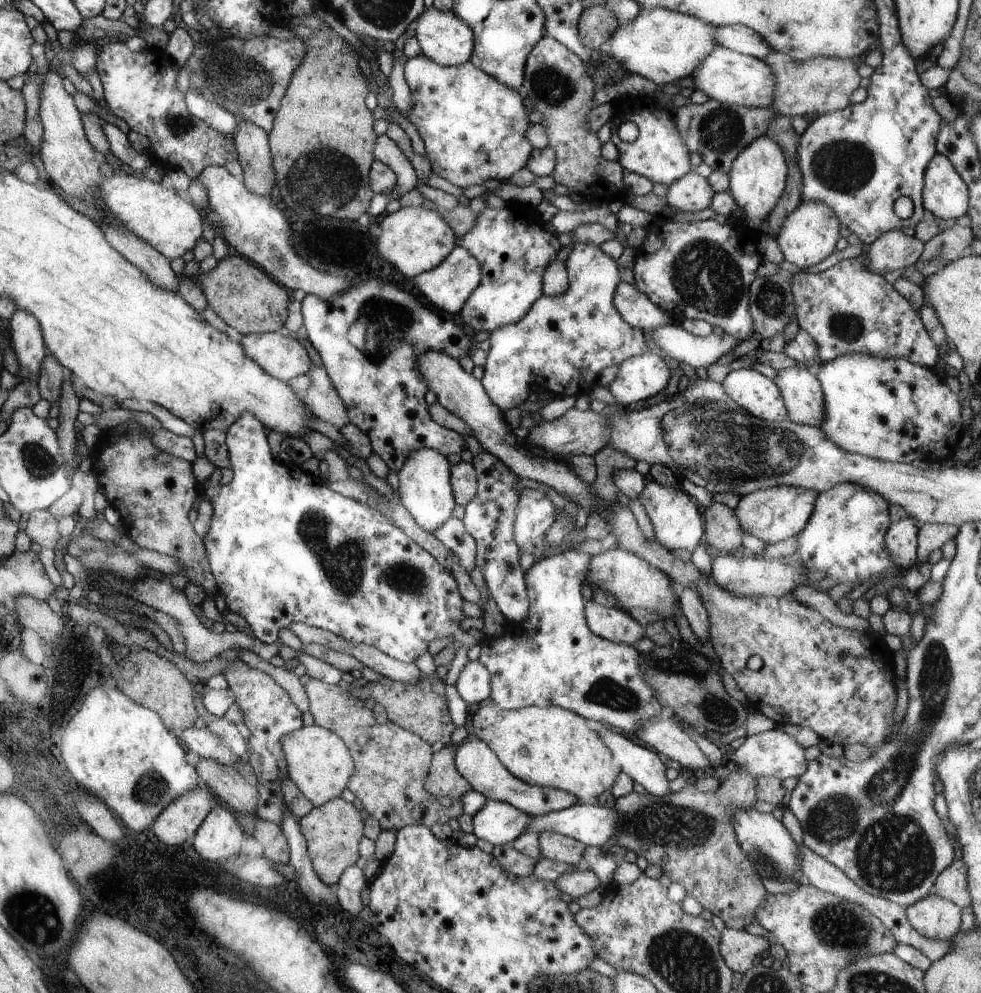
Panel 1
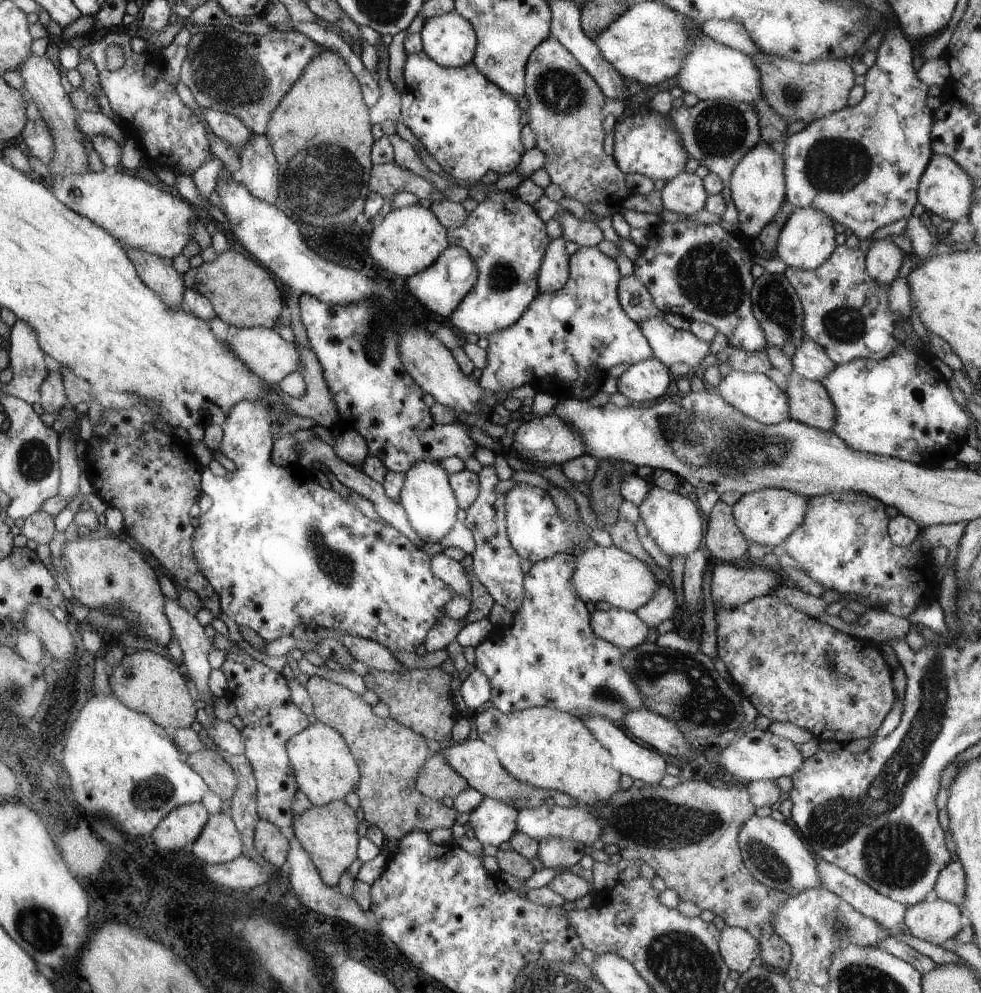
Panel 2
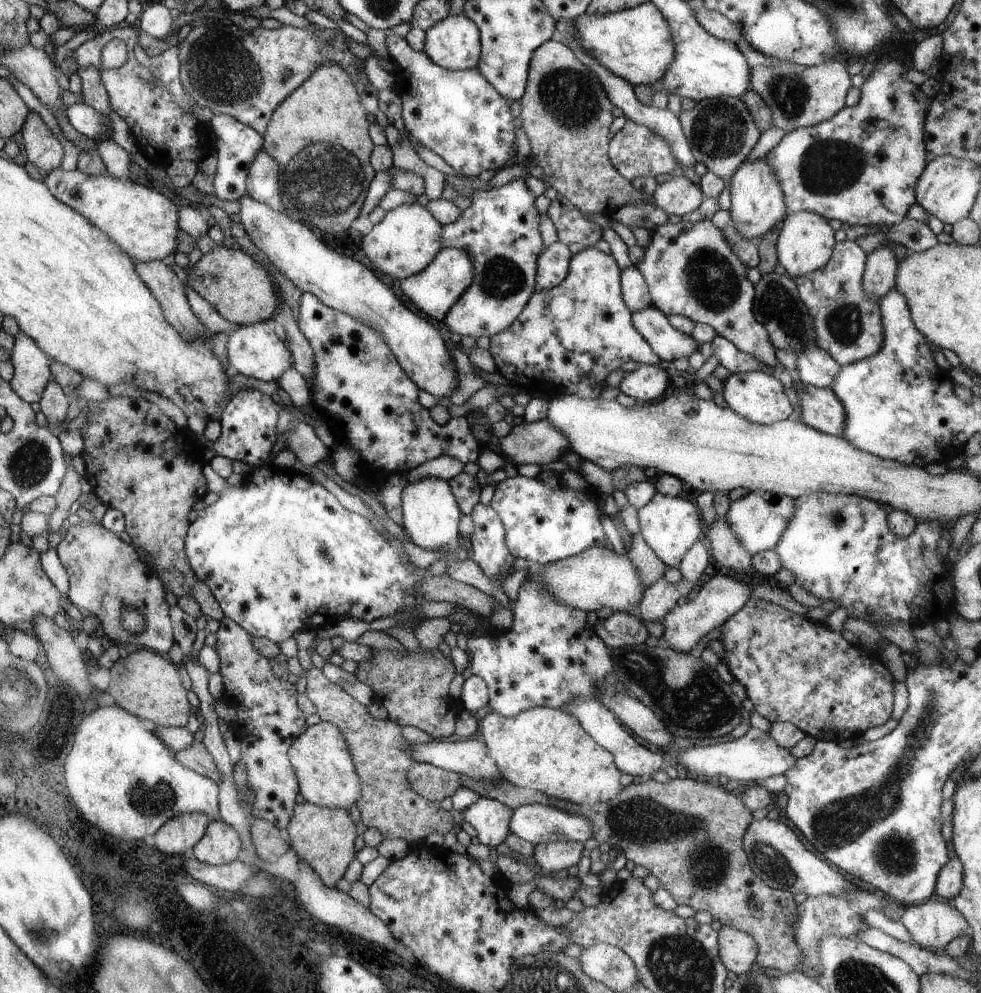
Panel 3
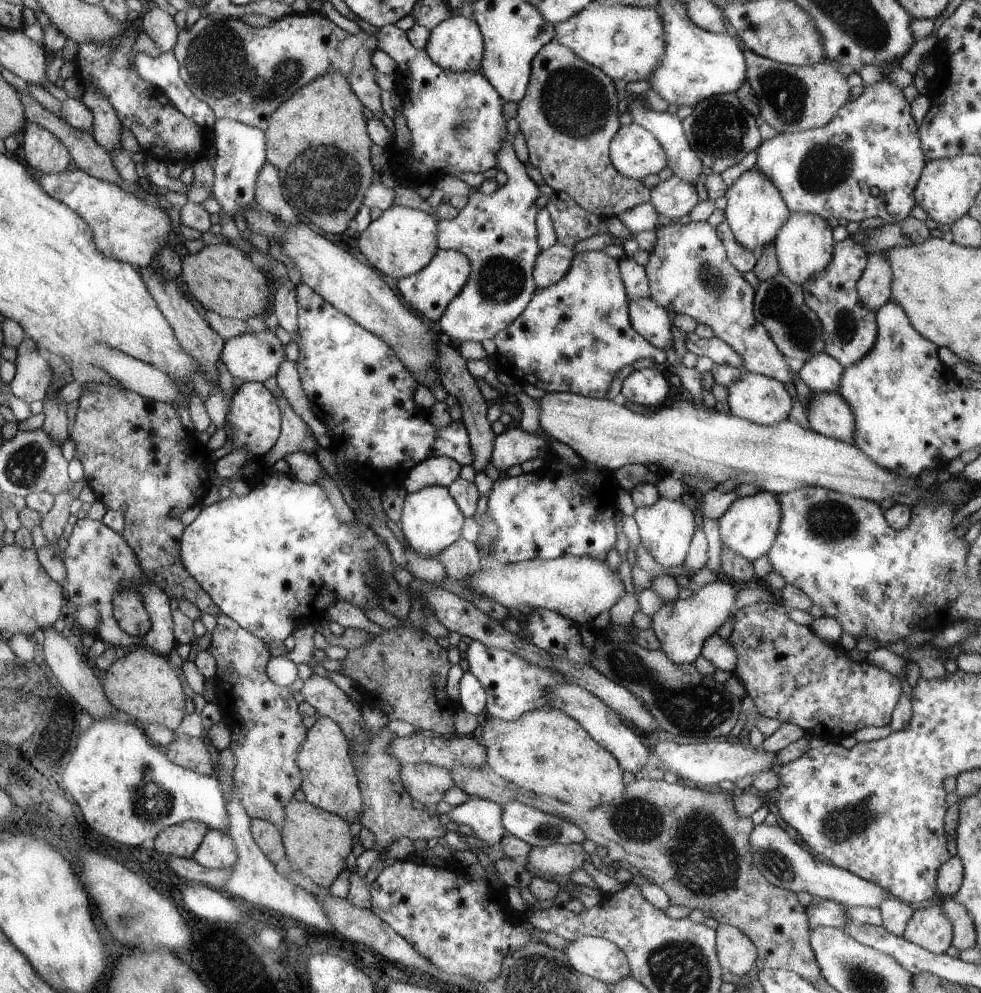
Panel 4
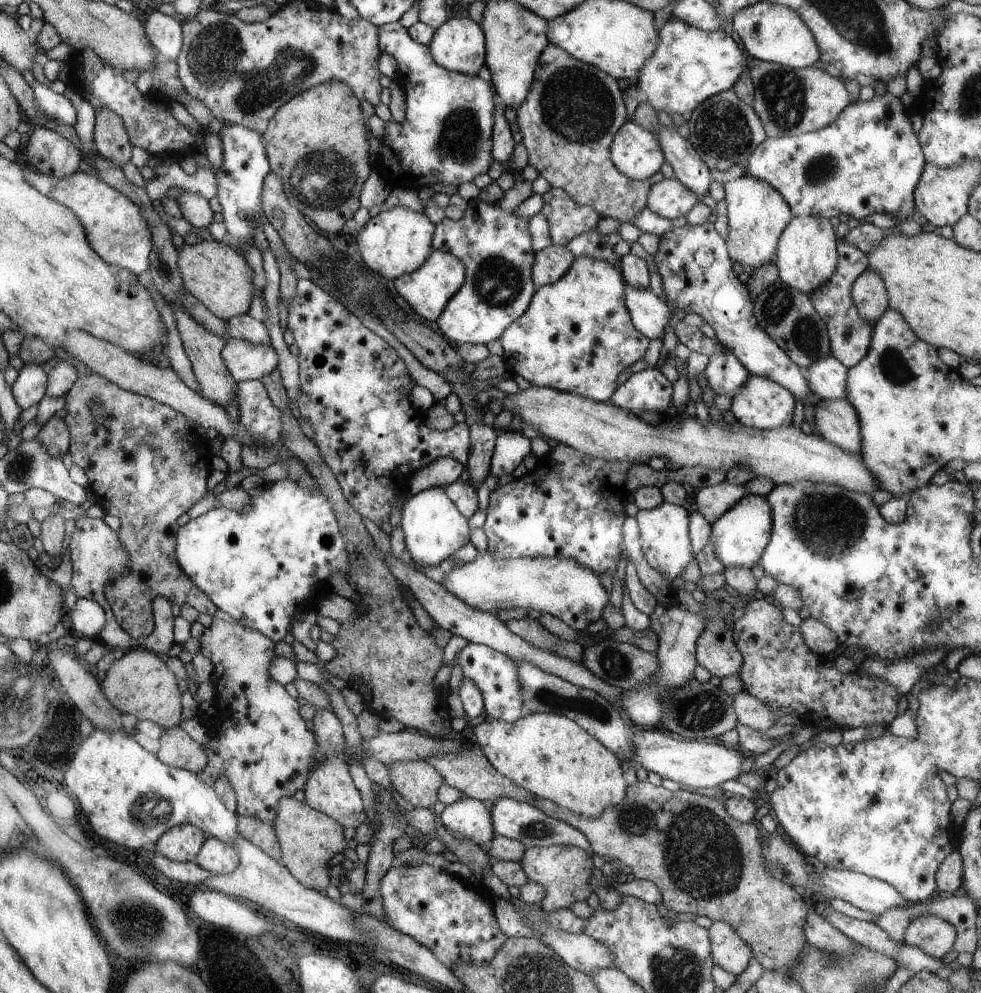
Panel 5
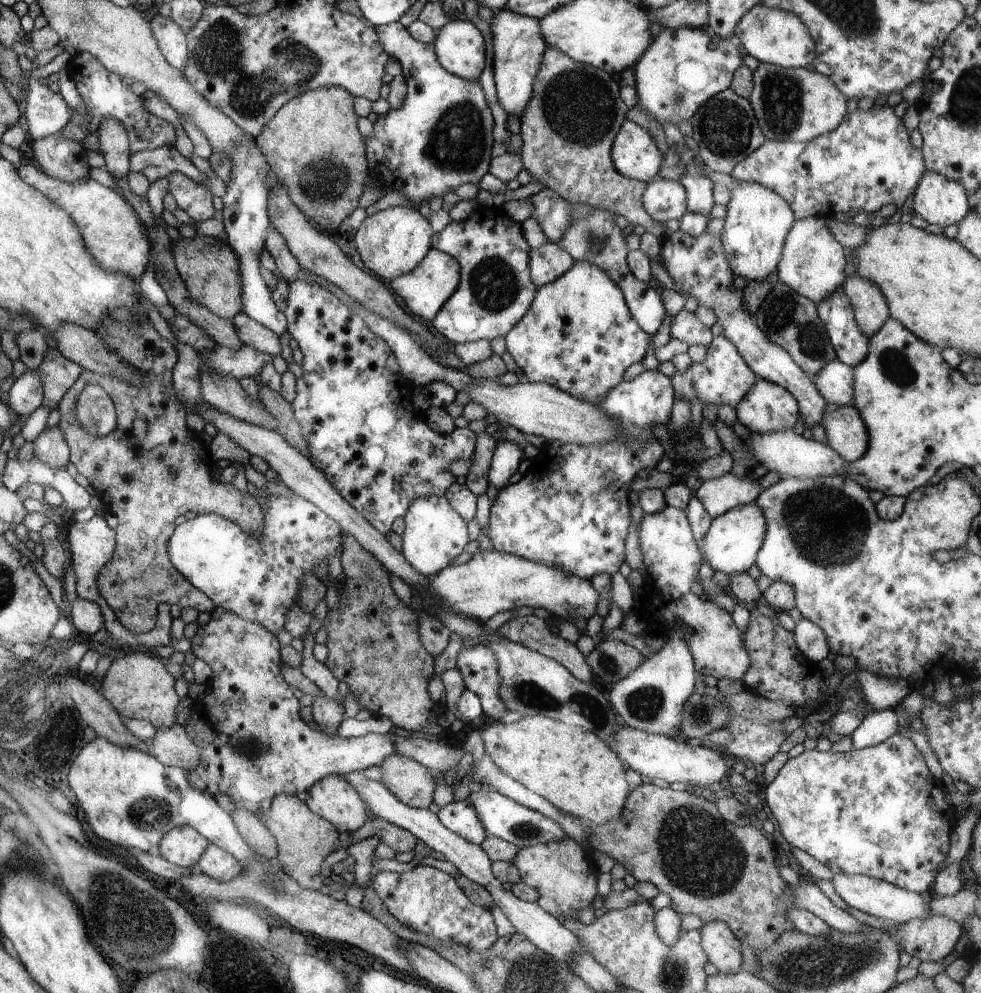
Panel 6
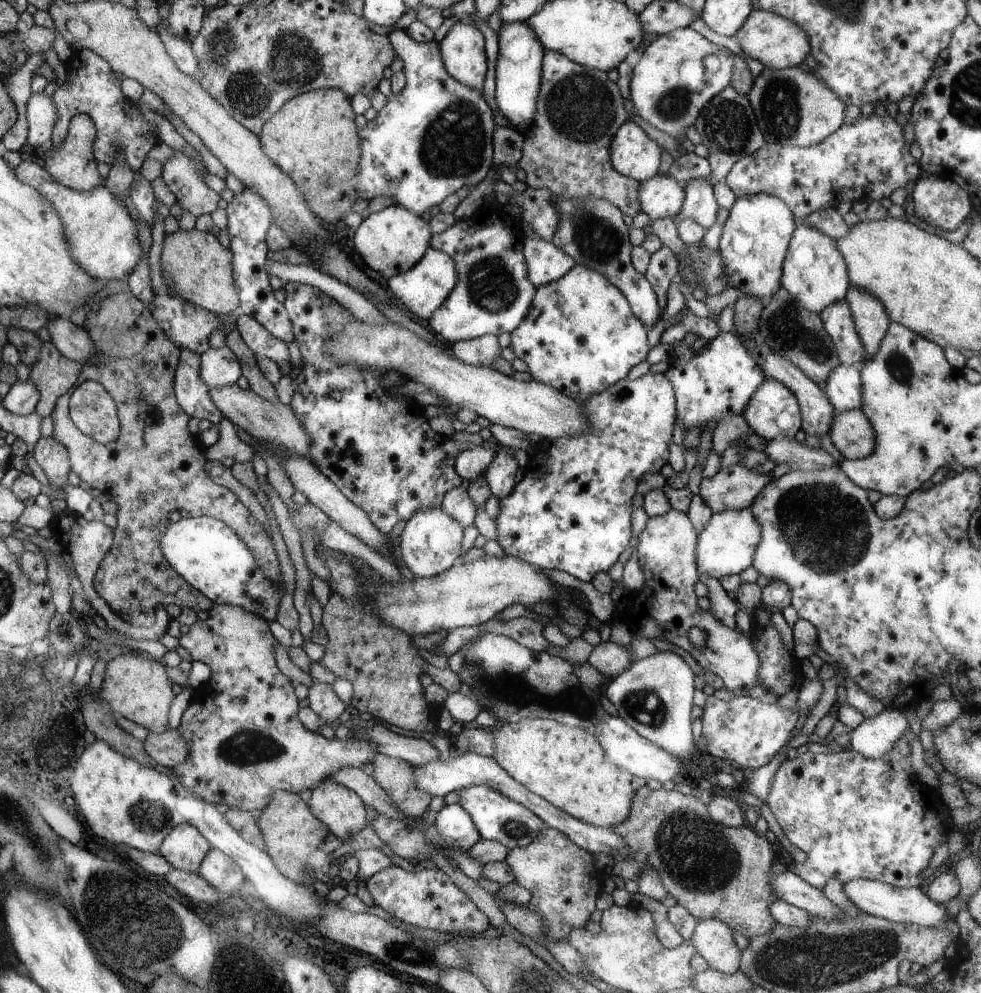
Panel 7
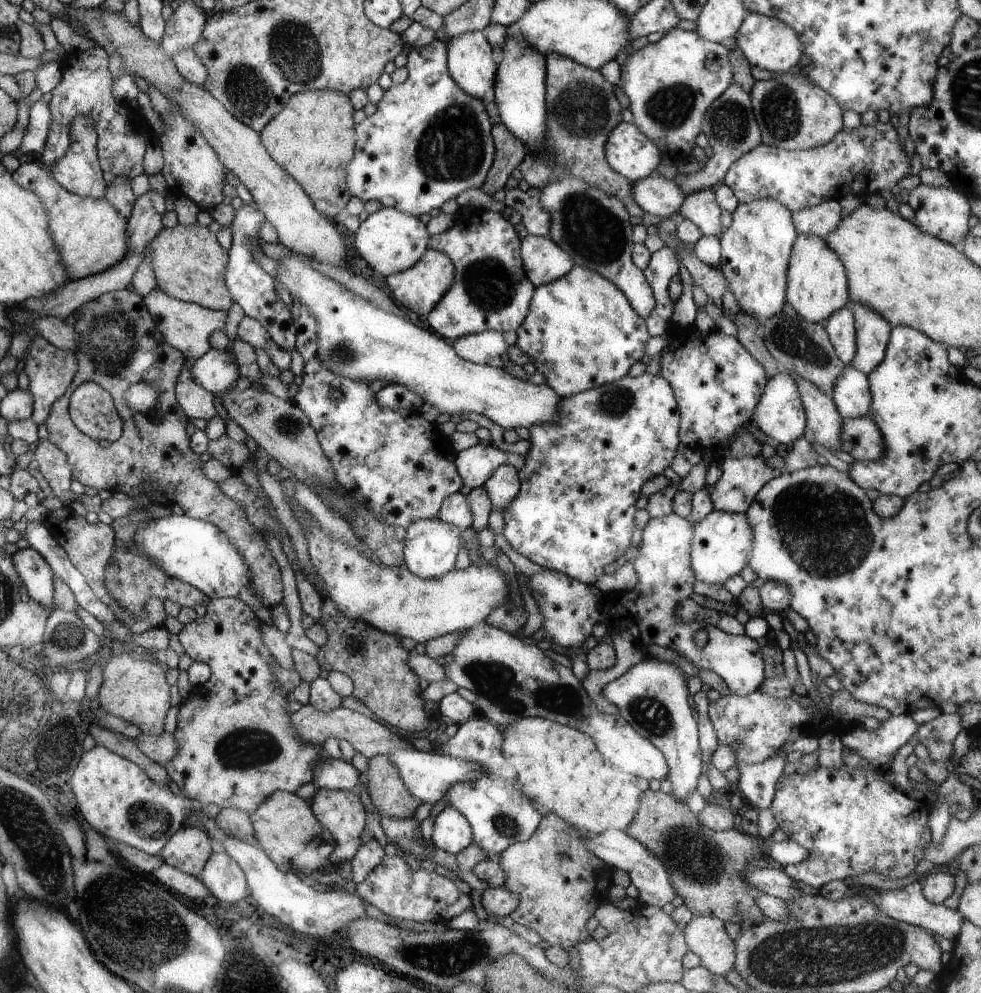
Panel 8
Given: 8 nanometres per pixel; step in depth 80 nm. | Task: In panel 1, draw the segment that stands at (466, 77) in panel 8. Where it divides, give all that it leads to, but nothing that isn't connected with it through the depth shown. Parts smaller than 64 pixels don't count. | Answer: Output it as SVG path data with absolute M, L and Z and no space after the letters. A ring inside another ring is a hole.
M430 7L426 9L416 20L414 37L418 39L421 52L424 56L439 65L457 67L470 60L473 53L474 33L466 21L457 16L453 11L442 12L440 9Z

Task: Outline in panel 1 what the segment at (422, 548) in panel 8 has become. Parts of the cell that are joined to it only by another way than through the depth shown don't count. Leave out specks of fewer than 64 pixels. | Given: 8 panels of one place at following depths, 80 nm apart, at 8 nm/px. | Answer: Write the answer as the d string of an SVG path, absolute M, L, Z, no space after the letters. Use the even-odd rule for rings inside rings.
M430 447L415 450L406 457L397 475L402 505L425 531L433 534L440 525L448 522L456 506L456 494L453 492L451 462L446 456Z

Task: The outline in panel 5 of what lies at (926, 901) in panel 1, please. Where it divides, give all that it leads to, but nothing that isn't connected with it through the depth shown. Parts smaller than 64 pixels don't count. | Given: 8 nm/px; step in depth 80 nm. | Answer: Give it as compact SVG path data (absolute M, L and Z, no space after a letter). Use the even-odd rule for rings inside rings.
M926 913L911 920L905 930L904 941L924 949L930 956L944 959L953 950L956 929L942 917Z

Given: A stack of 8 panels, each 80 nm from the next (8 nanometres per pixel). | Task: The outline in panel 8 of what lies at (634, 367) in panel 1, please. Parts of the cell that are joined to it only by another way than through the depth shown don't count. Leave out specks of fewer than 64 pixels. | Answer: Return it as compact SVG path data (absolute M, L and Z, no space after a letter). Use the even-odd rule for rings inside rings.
M642 374L638 378L630 378L624 376L620 380L616 380L611 384L604 384L585 392L578 392L571 396L560 397L558 404L558 416L554 416L554 420L550 420L550 424L534 424L528 428L530 434L528 441L530 448L526 455L520 459L516 465L516 472L520 480L520 492L514 498L514 502L510 502L510 508L506 508L504 515L504 530L502 535L506 538L506 542L522 556L531 560L534 564L540 565L542 568L548 568L561 574L566 574L574 580L578 580L588 586L594 585L594 580L604 573L604 568L608 564L612 564L618 560L627 551L632 543L632 536L636 530L634 518L636 511L636 503L642 496L641 488L654 476L664 475L666 468L671 467L676 454L678 454L678 445L680 441L680 414L677 408L677 401L670 384L662 378L662 376L652 376L652 374Z

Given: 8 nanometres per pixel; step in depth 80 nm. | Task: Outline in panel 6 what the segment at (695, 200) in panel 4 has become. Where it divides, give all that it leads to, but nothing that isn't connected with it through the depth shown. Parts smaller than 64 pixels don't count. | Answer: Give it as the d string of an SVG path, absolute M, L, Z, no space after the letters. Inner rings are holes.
M659 176L646 187L642 202L646 212L659 223L682 218L692 205L679 180L662 179Z

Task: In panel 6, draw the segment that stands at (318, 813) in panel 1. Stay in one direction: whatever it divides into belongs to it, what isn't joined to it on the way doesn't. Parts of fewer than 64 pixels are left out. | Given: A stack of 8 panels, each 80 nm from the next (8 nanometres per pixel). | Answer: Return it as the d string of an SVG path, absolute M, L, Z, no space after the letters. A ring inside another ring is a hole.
M278 795L274 799L270 814L265 820L266 828L275 836L278 854L277 864L302 888L322 888L322 862L338 848L338 829L325 817L318 816L313 809L296 795Z

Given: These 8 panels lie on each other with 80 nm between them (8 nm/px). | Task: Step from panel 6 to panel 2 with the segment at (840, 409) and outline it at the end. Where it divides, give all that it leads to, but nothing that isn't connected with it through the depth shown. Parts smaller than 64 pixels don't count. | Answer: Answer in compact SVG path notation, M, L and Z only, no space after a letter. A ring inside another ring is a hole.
M794 370L787 376L787 385L789 418L823 431L832 431L835 408L824 385L800 376Z

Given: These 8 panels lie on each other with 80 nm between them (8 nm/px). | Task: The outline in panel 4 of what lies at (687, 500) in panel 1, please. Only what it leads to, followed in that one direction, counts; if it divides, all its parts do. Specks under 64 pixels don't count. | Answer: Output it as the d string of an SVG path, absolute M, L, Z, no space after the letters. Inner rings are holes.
M660 497L649 507L637 508L633 517L639 526L641 541L656 562L666 568L683 564L697 529L696 512L691 502L685 503L682 499L670 500Z

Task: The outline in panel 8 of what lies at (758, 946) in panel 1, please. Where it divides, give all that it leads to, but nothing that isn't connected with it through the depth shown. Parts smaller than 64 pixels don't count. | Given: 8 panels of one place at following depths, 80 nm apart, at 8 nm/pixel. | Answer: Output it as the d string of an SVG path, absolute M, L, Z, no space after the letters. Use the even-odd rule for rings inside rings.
M694 916L686 924L683 934L688 950L699 956L701 967L706 968L710 974L726 977L734 969L734 941L728 936L722 920L714 916Z

